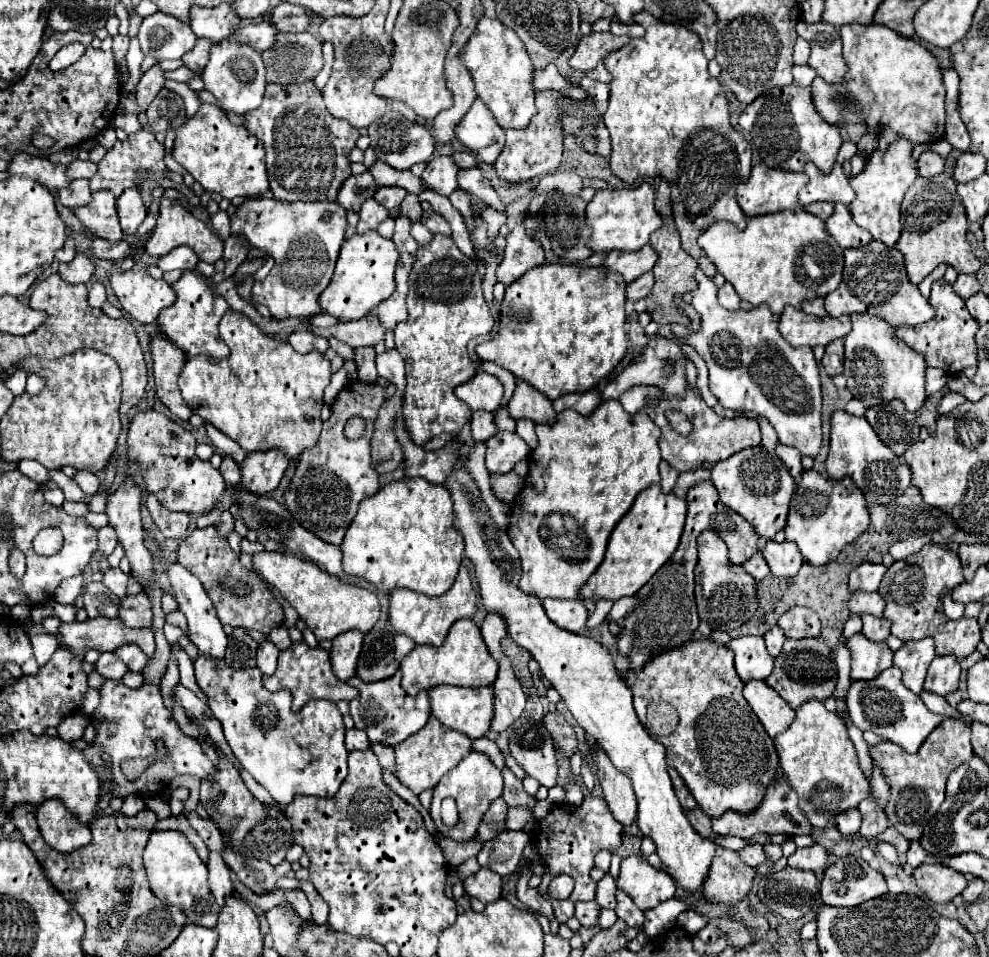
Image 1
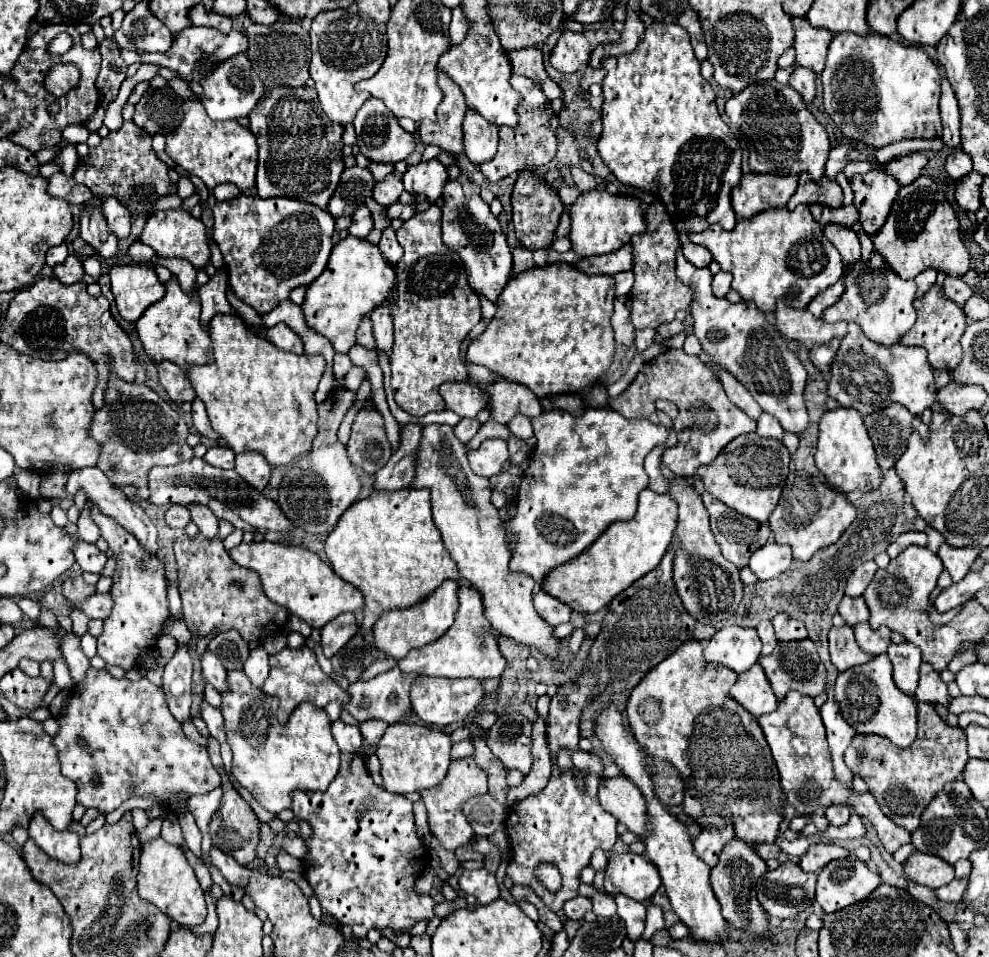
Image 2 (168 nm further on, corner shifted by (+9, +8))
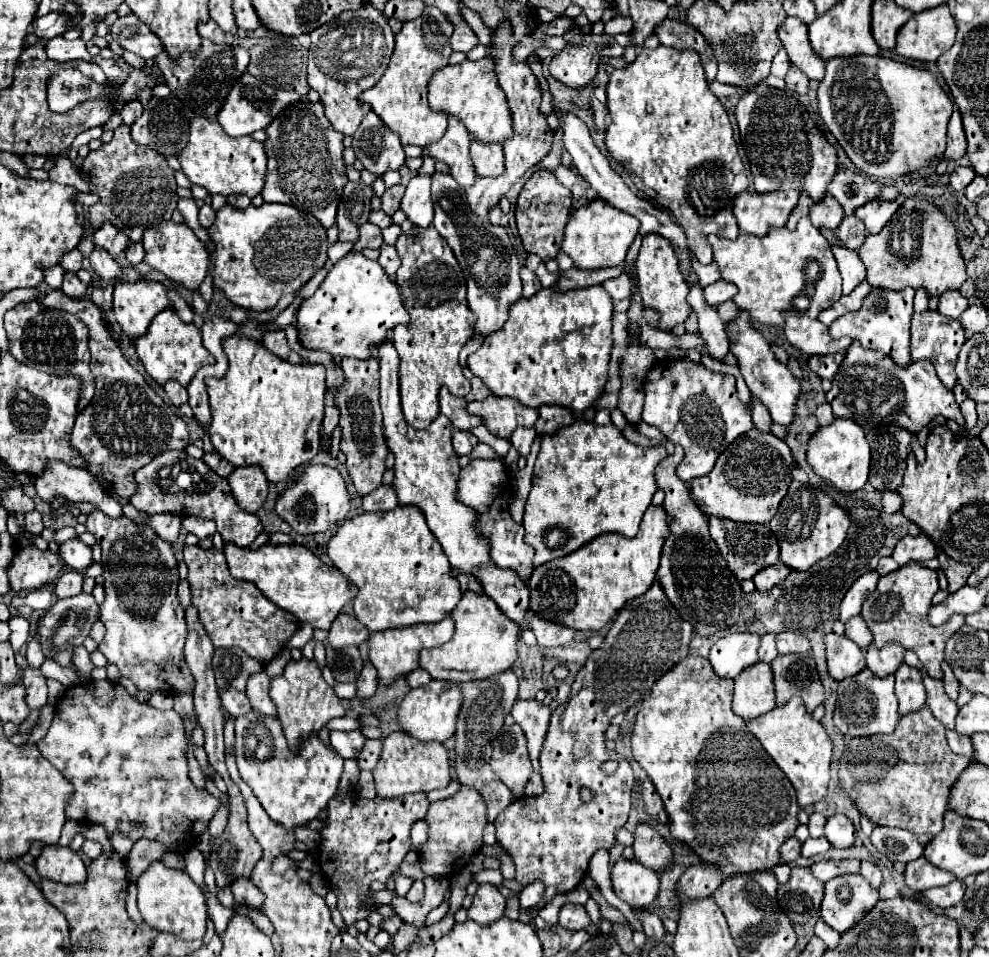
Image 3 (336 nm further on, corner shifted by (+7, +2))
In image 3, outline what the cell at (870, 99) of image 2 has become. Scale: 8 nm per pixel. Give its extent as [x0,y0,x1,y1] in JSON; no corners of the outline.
[817,57,953,179]

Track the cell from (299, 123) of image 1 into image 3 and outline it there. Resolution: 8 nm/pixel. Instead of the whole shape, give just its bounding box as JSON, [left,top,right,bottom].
[261,101,347,229]

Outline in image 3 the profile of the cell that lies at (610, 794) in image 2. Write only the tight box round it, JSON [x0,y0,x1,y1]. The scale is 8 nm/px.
[633,823,673,873]

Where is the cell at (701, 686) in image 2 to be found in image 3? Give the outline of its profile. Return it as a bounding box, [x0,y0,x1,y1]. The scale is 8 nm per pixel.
[633,657,799,879]

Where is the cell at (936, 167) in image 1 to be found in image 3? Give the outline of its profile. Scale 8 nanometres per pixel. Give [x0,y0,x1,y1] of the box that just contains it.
[827,169,899,215]

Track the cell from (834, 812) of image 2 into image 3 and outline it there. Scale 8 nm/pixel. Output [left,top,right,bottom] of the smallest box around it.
[825,815,857,849]

